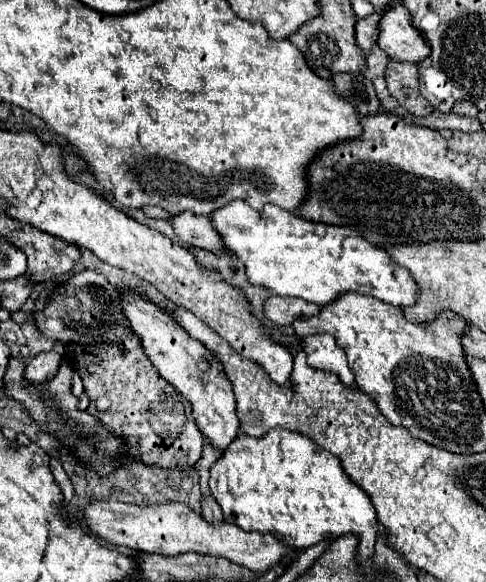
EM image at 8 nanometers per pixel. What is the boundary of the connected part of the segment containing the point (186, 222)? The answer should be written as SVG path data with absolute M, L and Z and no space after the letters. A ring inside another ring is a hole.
M181 212L179 216L169 220L175 228L175 234L181 238L181 242L197 248L205 248L211 252L227 252L223 246L223 240L219 238L219 232L211 226L209 216L197 216L193 212Z

